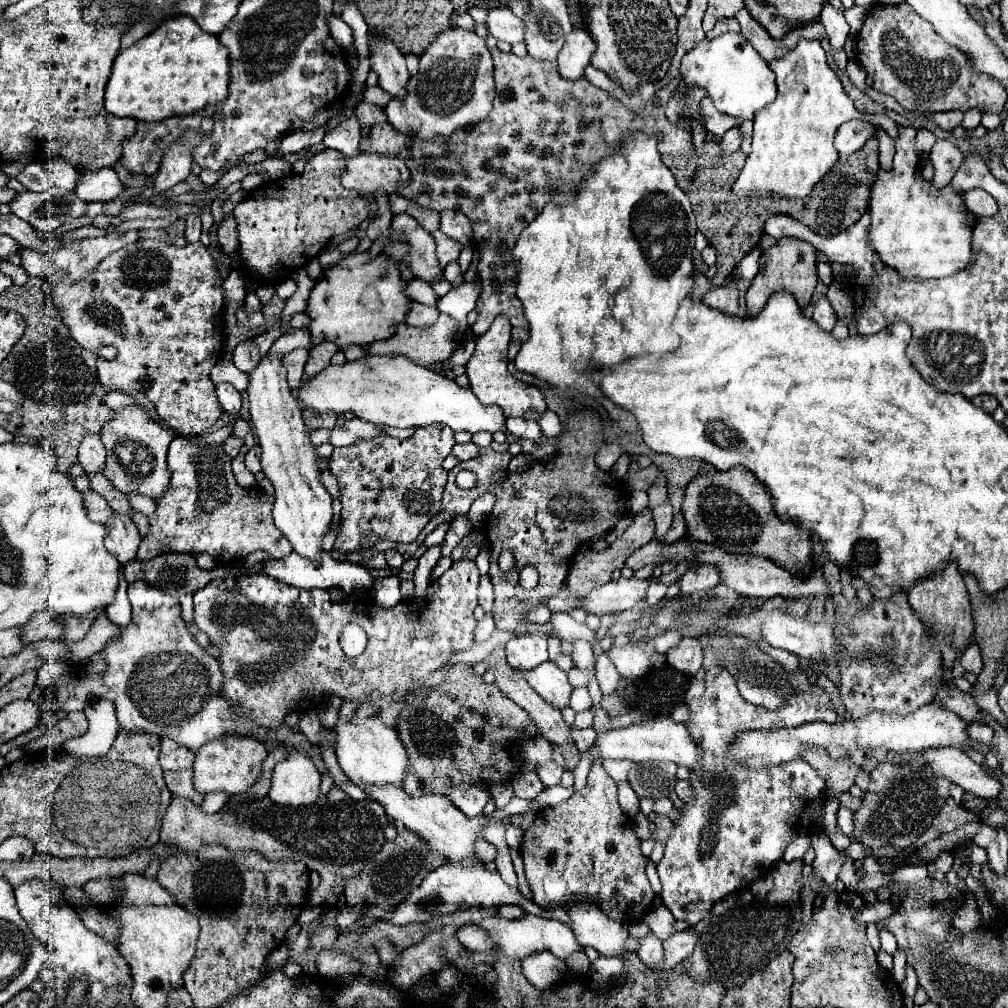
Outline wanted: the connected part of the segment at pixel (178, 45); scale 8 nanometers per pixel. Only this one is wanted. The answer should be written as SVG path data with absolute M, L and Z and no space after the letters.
M175 15L159 23L147 37L123 49L105 87L105 111L137 121L163 121L199 111L227 97L229 53L217 37L205 33L193 17Z

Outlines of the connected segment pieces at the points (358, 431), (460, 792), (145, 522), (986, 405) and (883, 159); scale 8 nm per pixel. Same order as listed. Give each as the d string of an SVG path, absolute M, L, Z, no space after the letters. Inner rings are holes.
M353 417L353 419L345 421L343 425L335 425L335 427L331 429L331 433L329 433L329 443L331 443L333 447L345 447L345 445L355 443L355 441L361 439L361 437L369 439L369 437L379 435L379 433L381 433L381 429L375 427L373 423L367 423L367 421L361 421L361 419L357 419L357 417Z
M451 787L447 797L467 817L483 815L483 807L487 803L487 791L481 787Z
M131 509L131 519L133 519L133 523L137 525L137 529L139 529L141 537L145 537L145 535L147 535L147 531L149 531L149 519L147 519L143 513L135 511L135 509Z
M977 395L977 397L973 397L971 399L977 407L981 407L985 413L993 413L997 407L999 407L999 403L997 403L997 399L993 397L993 395Z
M879 127L877 131L877 141L879 141L879 167L881 169L891 169L893 167L893 139L887 135L885 129Z

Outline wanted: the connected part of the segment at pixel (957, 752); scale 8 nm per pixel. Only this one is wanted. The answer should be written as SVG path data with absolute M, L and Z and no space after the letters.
M943 747L943 749L929 749L923 753L925 767L937 777L951 779L963 791L981 797L981 799L997 799L1003 791L999 779L991 777L983 765L977 765L969 759L961 749Z

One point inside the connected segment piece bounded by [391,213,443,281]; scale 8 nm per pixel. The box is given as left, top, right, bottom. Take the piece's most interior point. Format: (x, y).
(421, 259)

